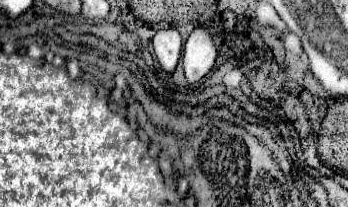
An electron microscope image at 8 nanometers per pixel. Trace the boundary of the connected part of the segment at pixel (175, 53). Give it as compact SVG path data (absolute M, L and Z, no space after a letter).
M168 27L168 29L160 29L154 39L154 53L162 65L164 71L174 71L174 67L178 65L180 59L180 51L182 51L182 37L178 33L178 29Z

